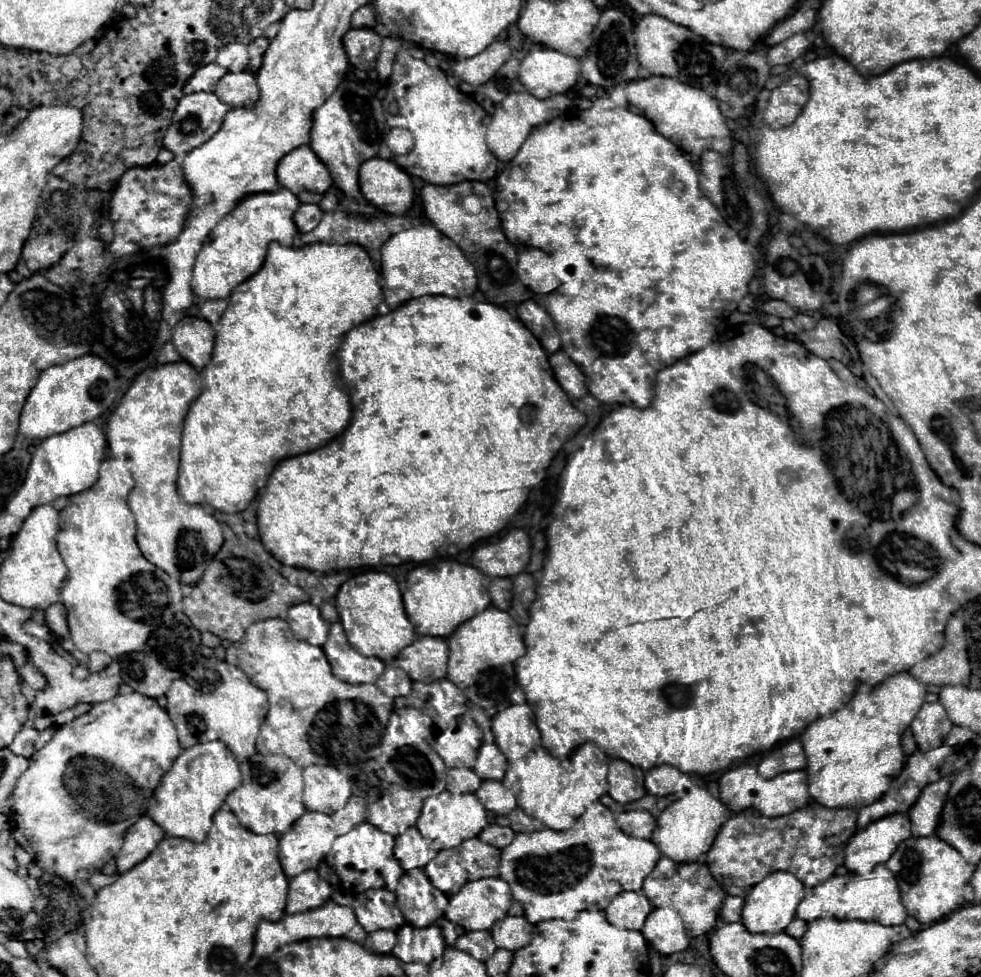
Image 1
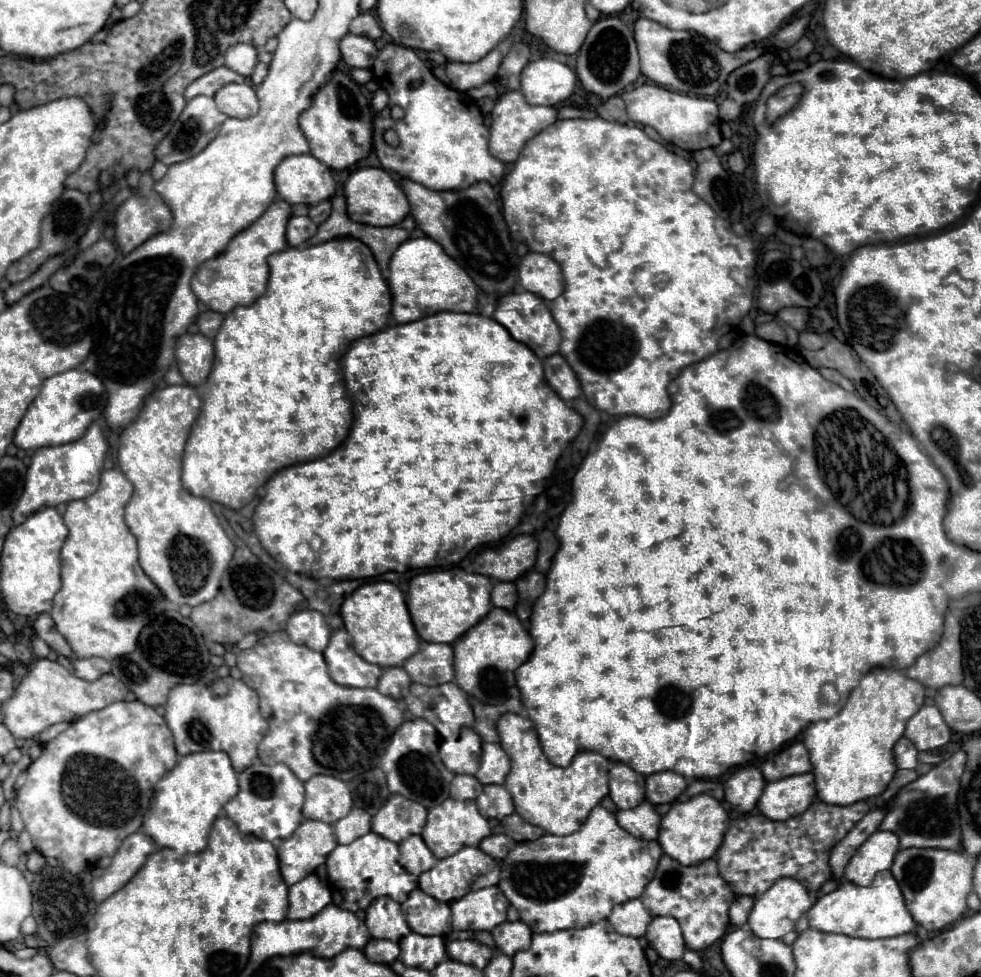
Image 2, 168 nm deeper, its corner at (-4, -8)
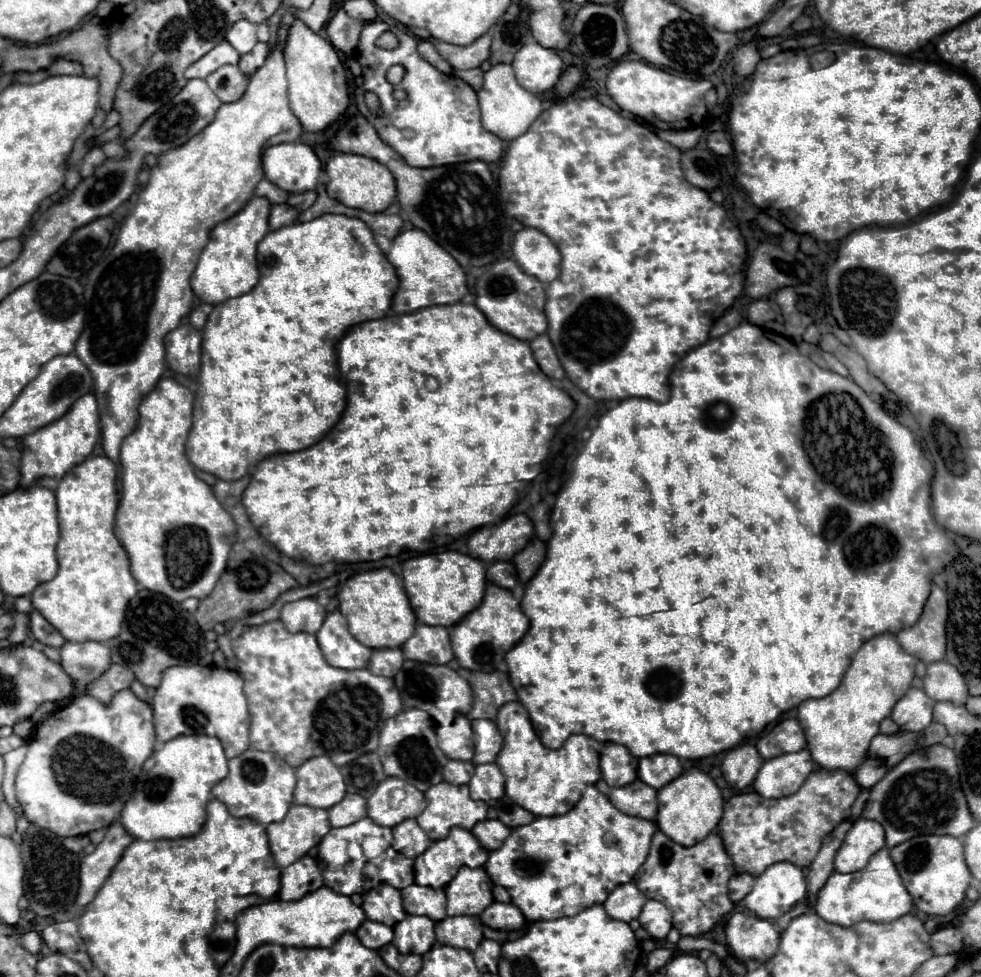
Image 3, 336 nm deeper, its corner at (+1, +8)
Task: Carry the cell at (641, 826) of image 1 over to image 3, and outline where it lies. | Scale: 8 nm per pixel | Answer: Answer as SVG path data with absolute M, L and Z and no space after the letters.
M634 780L624 788L608 790L610 802L628 816L638 816L644 820L654 820L658 812L658 796L654 788L648 788L642 780Z

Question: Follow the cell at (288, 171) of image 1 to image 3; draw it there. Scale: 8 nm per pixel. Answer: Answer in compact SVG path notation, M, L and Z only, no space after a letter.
M304 142L276 144L264 150L264 178L290 194L314 190L322 172L322 164L314 150Z

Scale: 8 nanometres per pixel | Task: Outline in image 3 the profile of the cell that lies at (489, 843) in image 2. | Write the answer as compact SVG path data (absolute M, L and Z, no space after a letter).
M482 820L472 828L472 834L480 840L480 844L488 850L496 850L504 844L510 834L510 828L504 826L500 820Z

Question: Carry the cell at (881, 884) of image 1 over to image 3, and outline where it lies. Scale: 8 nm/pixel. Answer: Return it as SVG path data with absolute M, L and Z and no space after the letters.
M882 848L870 858L864 870L858 870L852 874L832 872L824 888L818 892L814 910L824 920L832 924L840 924L840 926L852 926L860 920L892 922L912 910L912 896L904 888L904 882L890 858L890 850Z

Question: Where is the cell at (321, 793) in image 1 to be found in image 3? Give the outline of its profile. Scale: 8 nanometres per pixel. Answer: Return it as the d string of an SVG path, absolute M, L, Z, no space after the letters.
M316 756L298 766L296 780L298 780L294 790L296 804L328 810L334 804L338 804L346 794L340 768L334 766L326 756Z

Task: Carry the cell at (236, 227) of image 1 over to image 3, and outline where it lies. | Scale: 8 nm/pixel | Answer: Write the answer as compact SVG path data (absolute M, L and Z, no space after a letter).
M254 196L240 212L236 212L234 216L212 228L210 240L204 246L196 270L190 278L190 286L202 302L220 304L228 298L242 296L244 292L250 292L256 286L258 282L256 246L270 232L268 214L270 214L268 200Z

